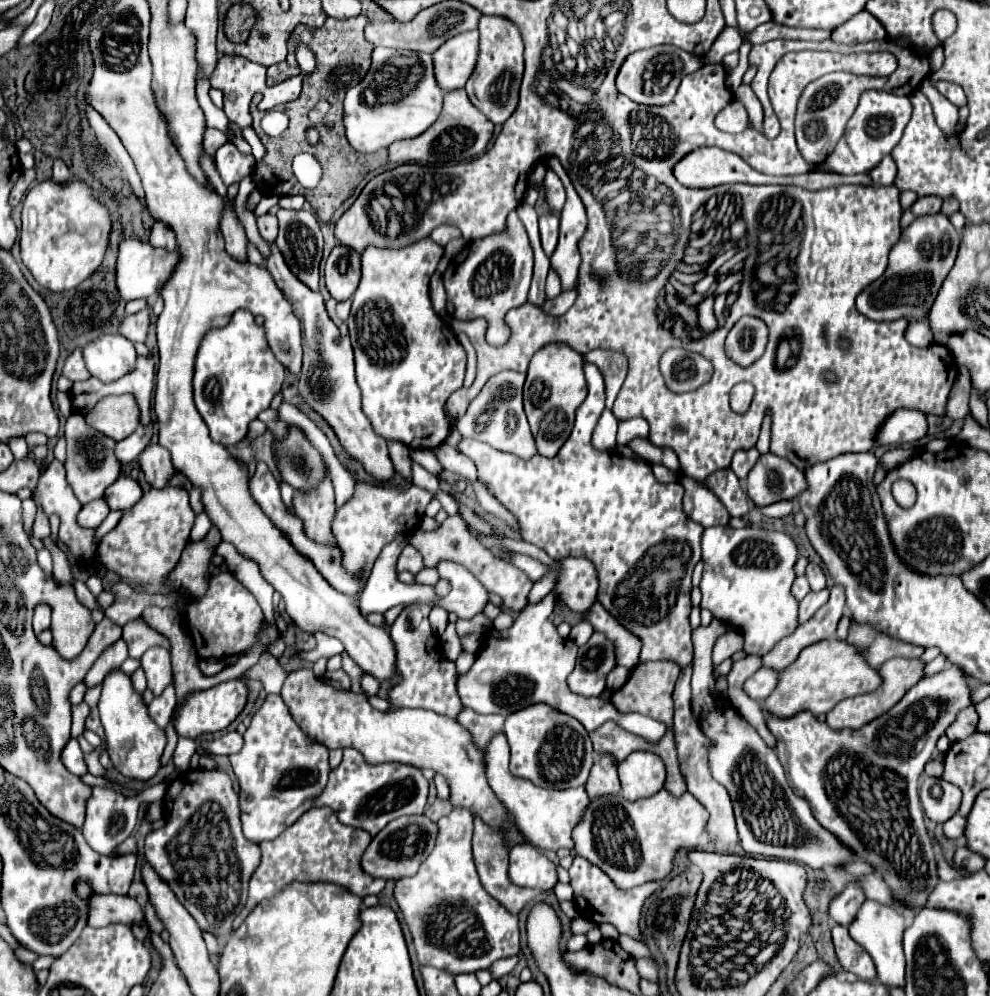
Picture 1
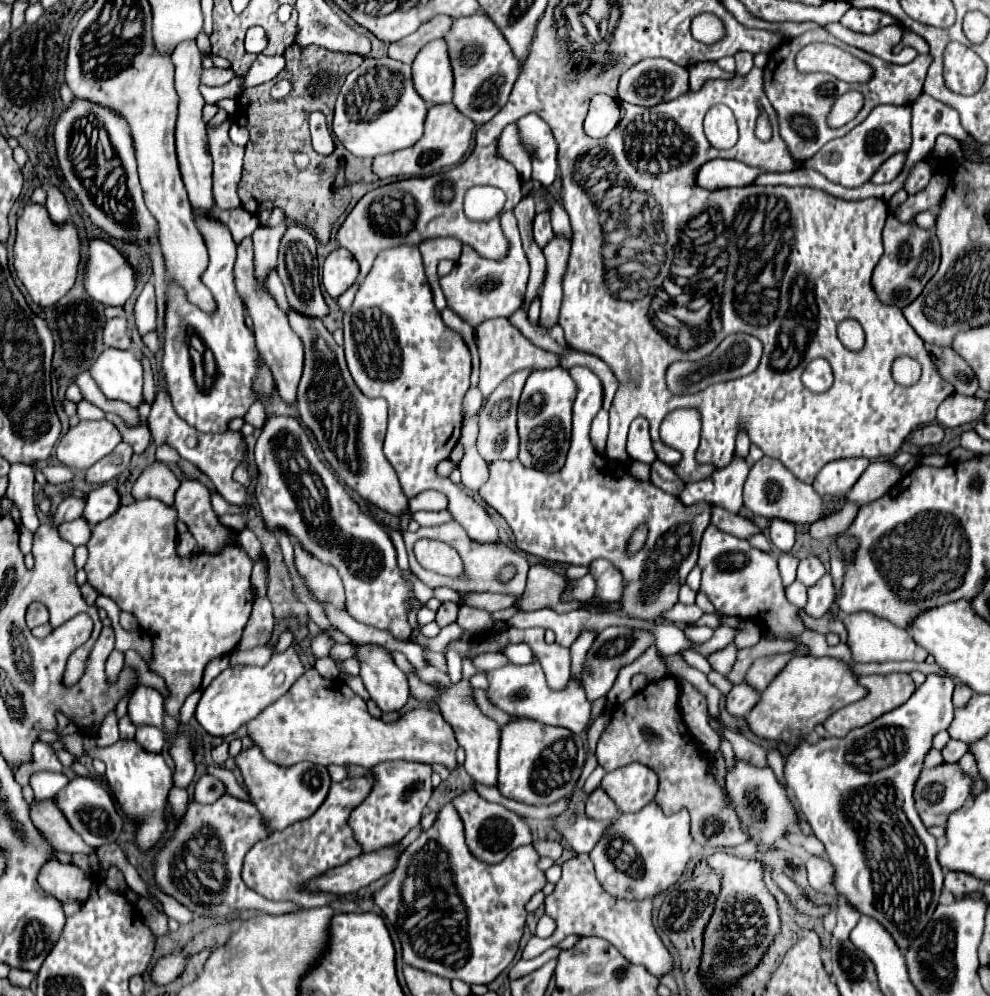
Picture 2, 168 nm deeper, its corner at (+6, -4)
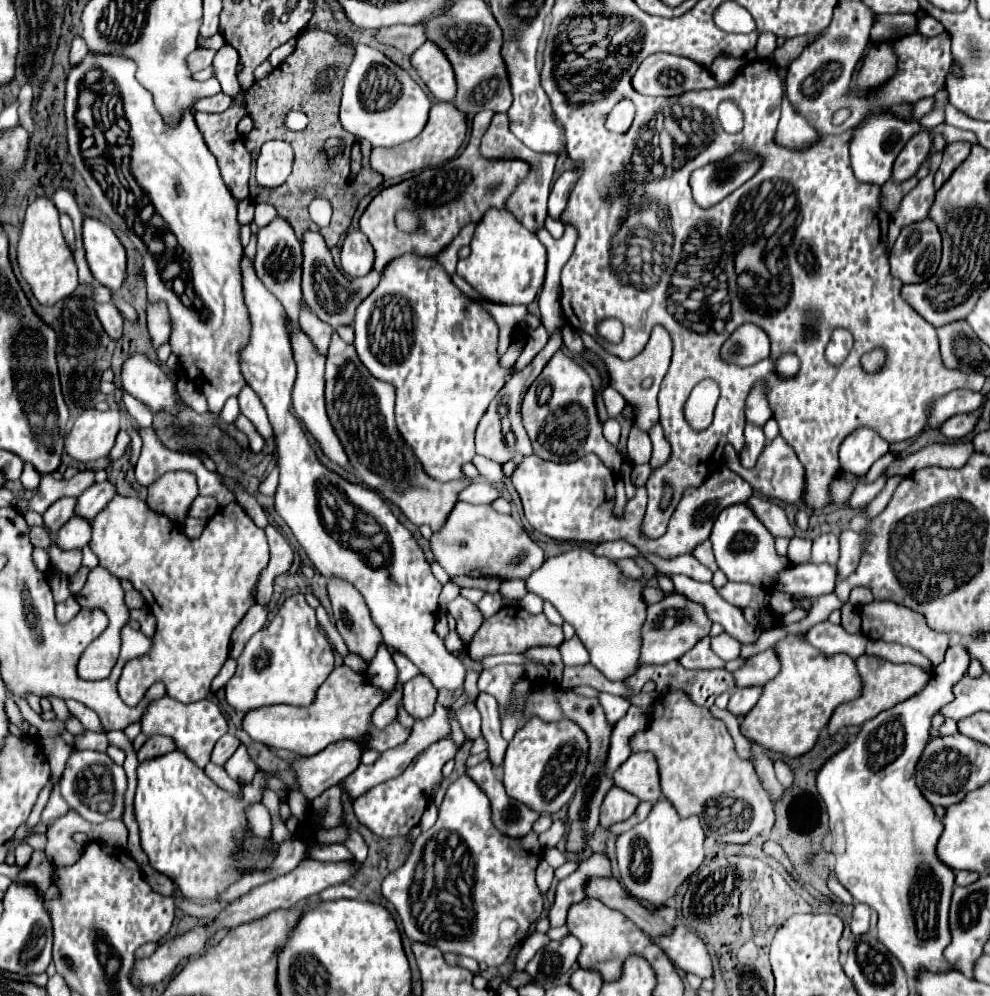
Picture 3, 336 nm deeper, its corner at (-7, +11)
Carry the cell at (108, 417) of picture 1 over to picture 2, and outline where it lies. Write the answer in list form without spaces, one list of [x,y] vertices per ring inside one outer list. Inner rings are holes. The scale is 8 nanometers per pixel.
[[[81,420],[57,444],[57,458],[61,464],[87,470],[97,460],[107,456],[121,442],[119,430],[107,420]]]

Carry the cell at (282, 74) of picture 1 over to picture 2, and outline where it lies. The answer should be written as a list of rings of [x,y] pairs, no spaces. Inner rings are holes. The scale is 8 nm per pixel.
[[[297,44],[289,46],[289,50],[283,54],[287,60],[285,70],[277,80],[285,78],[291,80],[293,88],[289,96],[283,100],[271,100],[271,88],[277,80],[265,82],[261,86],[253,86],[243,90],[243,94],[237,98],[237,110],[235,110],[235,122],[239,126],[245,126],[251,132],[251,140],[245,146],[245,164],[243,164],[243,178],[241,178],[241,194],[249,194],[259,206],[269,202],[269,208],[281,208],[285,212],[285,218],[299,222],[301,226],[307,226],[315,238],[321,244],[329,242],[333,224],[339,220],[339,216],[349,206],[349,192],[333,190],[335,174],[339,168],[341,156],[345,156],[345,148],[335,142],[335,152],[329,156],[321,156],[311,146],[309,136],[309,114],[313,110],[321,110],[327,120],[333,116],[335,98],[339,94],[339,88],[355,66],[363,62],[357,54],[343,54],[343,52],[331,52],[319,46],[311,48],[299,48]],[[301,148],[309,154],[311,164],[307,170],[297,170],[293,166],[293,150]],[[307,210],[317,210],[317,222],[309,224],[305,220]]]

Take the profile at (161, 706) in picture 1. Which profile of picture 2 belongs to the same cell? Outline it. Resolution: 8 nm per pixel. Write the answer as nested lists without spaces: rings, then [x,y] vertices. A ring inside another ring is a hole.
[[[137,728],[137,734],[135,734],[135,742],[145,750],[145,752],[155,752],[159,754],[163,750],[163,744],[165,744],[165,738],[163,734],[159,732],[159,728]]]

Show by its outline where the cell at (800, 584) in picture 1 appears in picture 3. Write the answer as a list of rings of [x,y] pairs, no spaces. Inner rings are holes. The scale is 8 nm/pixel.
[[[792,565],[778,575],[774,589],[792,595],[802,595],[816,599],[820,595],[832,593],[836,585],[836,567],[832,565]]]

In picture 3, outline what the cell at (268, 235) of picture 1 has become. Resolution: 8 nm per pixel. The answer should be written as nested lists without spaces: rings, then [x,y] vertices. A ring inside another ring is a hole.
[[[276,217],[272,223],[268,223],[264,229],[258,231],[258,253],[256,253],[256,263],[254,263],[258,279],[264,283],[264,287],[276,295],[276,299],[284,305],[288,317],[292,321],[298,321],[298,311],[302,305],[302,291],[300,291],[300,275],[302,275],[302,247],[300,241],[284,221],[284,217]]]

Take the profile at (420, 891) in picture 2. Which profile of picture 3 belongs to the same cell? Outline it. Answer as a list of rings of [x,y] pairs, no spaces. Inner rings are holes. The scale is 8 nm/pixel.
[[[462,775],[448,787],[434,827],[422,831],[422,835],[414,841],[406,863],[382,881],[382,895],[396,907],[410,941],[434,945],[442,953],[472,957],[488,967],[500,967],[510,957],[512,949],[524,941],[530,925],[536,923],[542,913],[544,901],[534,881],[542,853],[544,849],[538,841],[538,833],[534,831],[520,839],[498,833],[490,821],[488,797],[476,783],[472,783],[470,777]],[[456,839],[460,841],[462,849],[456,847]],[[508,923],[514,923],[514,931],[504,927]]]

